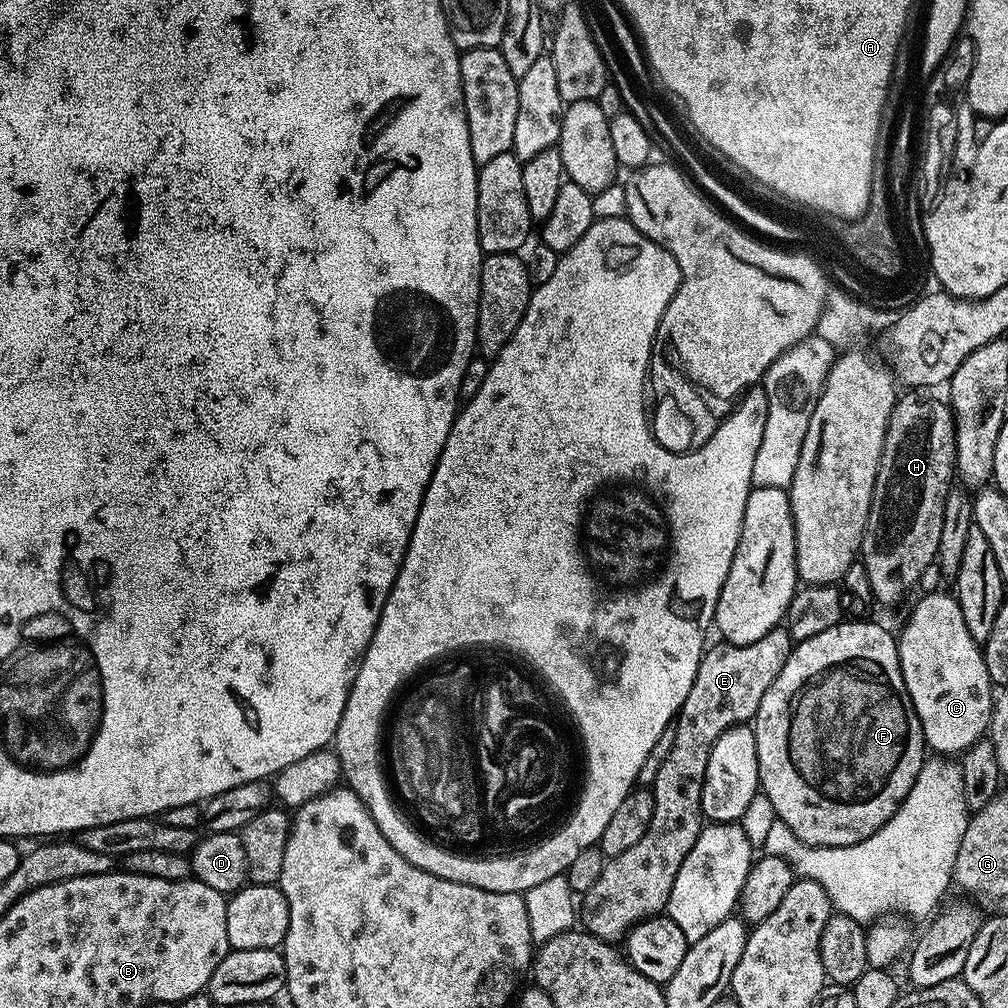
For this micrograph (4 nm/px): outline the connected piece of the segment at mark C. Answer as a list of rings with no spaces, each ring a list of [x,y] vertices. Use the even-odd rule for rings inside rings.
[[[932,592],[929,596],[922,597],[913,606],[908,625],[898,632],[898,647],[902,678],[910,694],[910,702],[920,719],[925,745],[942,754],[962,754],[969,745],[989,731],[992,722],[994,685],[986,670],[981,645],[977,644],[966,630],[963,610],[957,597],[952,594],[947,596],[944,592]]]

